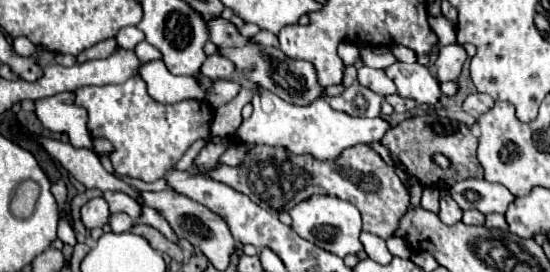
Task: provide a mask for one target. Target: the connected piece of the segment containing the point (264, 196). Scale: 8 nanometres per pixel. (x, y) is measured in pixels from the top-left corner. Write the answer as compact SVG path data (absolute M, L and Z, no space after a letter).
M253 145L241 165L229 167L217 163L205 175L221 181L241 193L245 193L251 201L255 201L265 211L277 215L281 211L289 211L299 201L319 193L319 195L333 195L353 203L361 217L363 227L367 233L373 233L381 239L393 235L399 225L401 215L409 209L409 193L393 167L389 167L369 145L357 145L341 153L335 161L317 161L309 155L291 155L279 147L267 145Z

